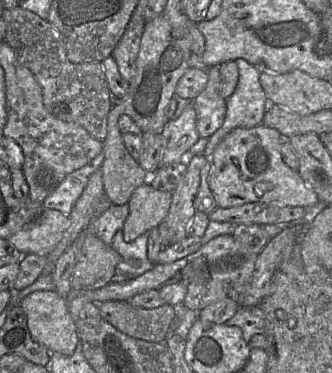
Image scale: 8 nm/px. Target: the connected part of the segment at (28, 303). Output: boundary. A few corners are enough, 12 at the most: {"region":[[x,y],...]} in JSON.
{"region":[[38,290],[21,298],[32,339],[70,356],[76,319],[65,298]]}

